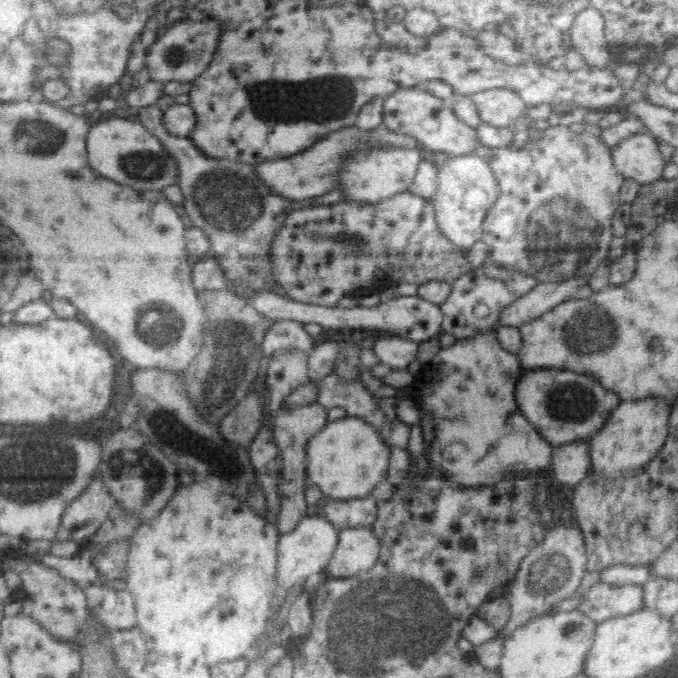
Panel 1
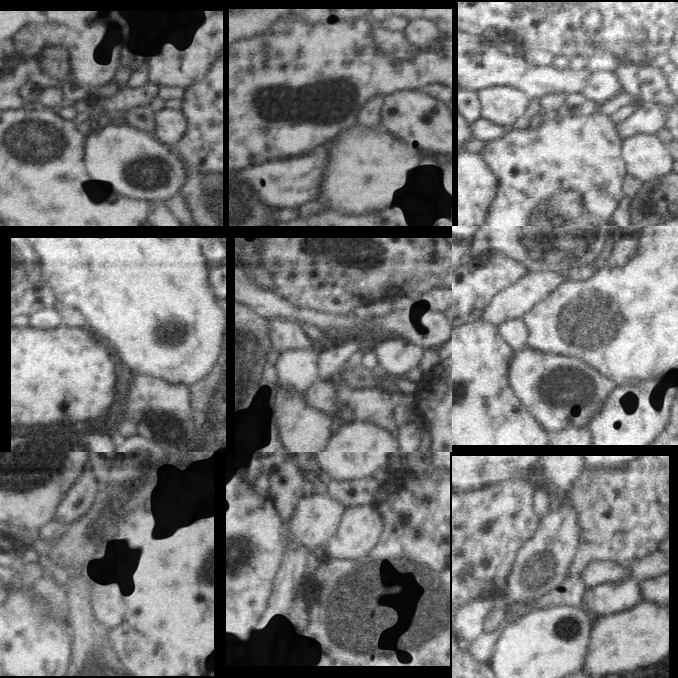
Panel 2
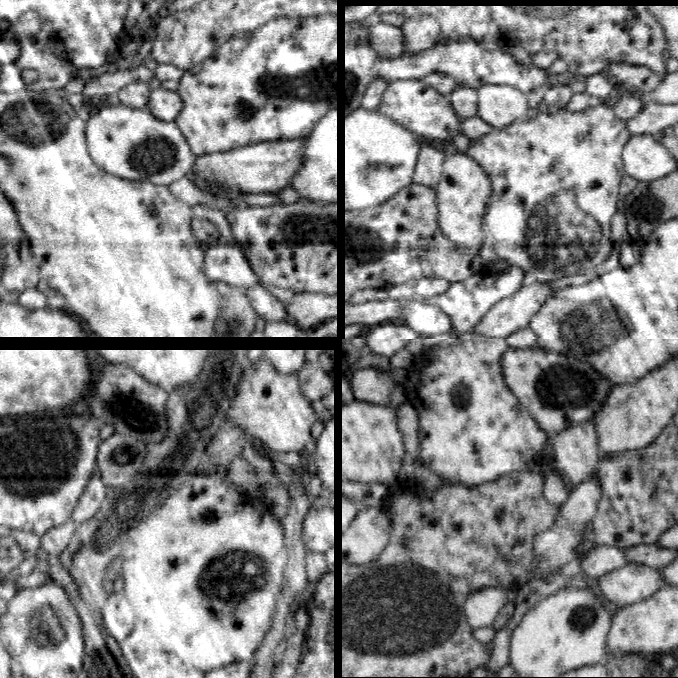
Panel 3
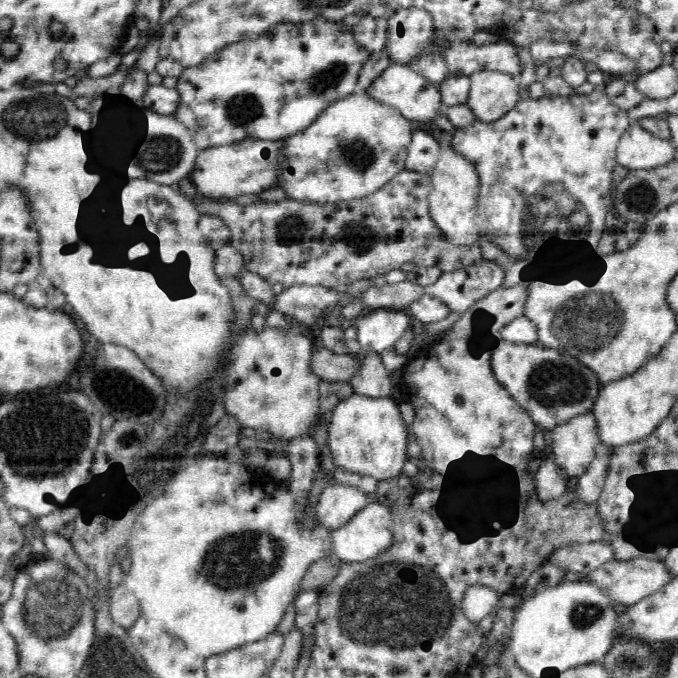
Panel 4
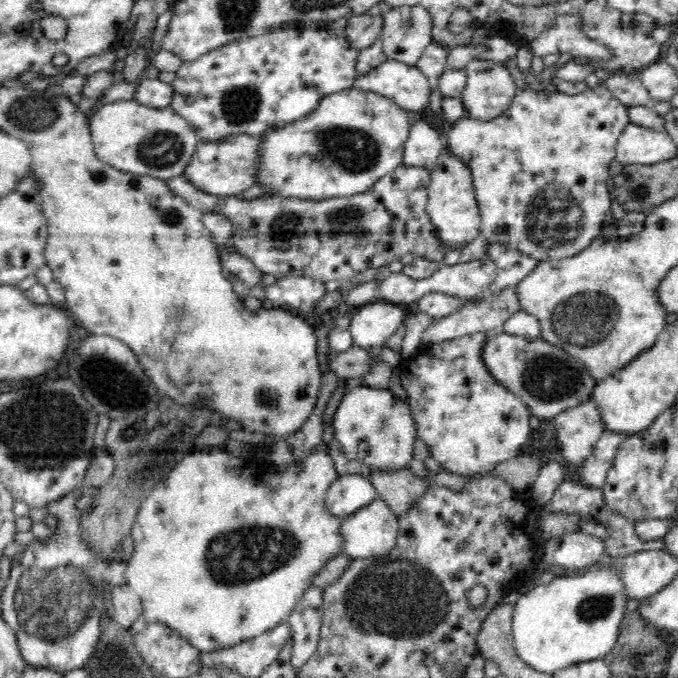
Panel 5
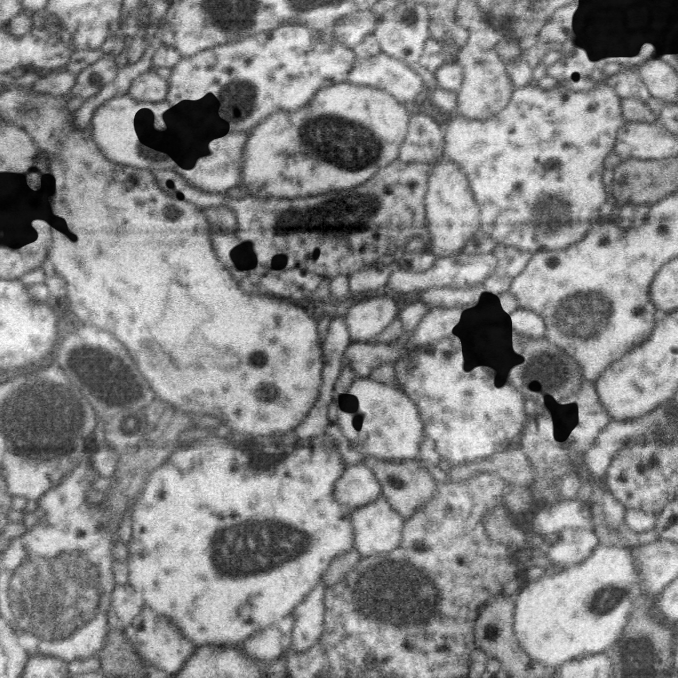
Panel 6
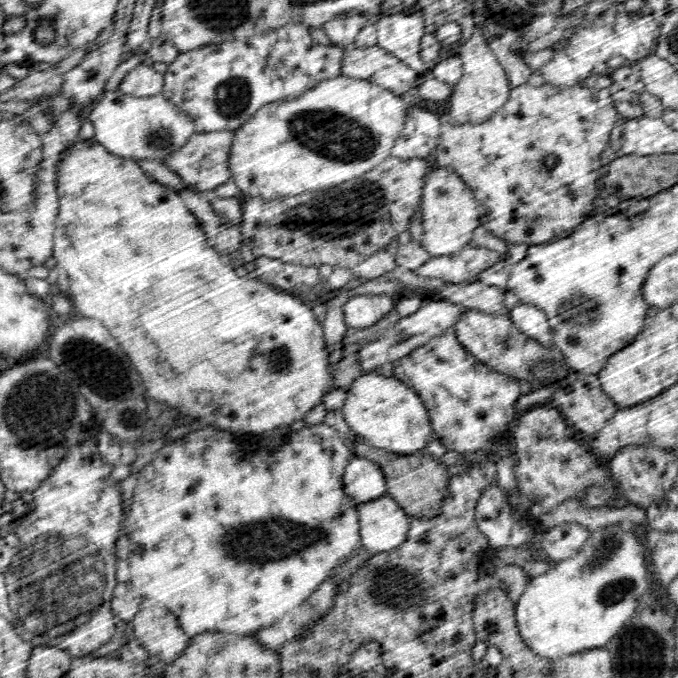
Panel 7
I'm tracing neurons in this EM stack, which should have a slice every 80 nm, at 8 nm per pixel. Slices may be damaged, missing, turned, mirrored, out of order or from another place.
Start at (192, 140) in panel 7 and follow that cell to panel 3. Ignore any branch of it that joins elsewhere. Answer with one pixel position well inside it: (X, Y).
(267, 167)

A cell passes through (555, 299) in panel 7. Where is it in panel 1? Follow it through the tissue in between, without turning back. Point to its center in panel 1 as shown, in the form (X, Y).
(638, 338)

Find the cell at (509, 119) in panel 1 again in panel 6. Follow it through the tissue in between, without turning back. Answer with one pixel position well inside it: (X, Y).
(486, 89)

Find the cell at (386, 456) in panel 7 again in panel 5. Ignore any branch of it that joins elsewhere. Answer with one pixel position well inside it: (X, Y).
(401, 490)

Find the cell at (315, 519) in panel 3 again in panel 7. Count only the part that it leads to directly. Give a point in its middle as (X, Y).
(363, 481)

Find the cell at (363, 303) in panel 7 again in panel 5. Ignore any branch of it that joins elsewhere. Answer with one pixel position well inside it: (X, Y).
(373, 324)

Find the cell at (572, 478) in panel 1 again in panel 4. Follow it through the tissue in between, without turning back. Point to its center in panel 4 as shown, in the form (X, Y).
(575, 443)

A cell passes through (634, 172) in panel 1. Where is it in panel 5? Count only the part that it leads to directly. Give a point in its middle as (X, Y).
(639, 146)

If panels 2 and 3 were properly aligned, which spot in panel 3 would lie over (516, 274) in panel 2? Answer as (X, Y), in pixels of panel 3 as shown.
(522, 287)

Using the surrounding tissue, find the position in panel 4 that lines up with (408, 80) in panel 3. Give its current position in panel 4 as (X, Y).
(402, 74)

